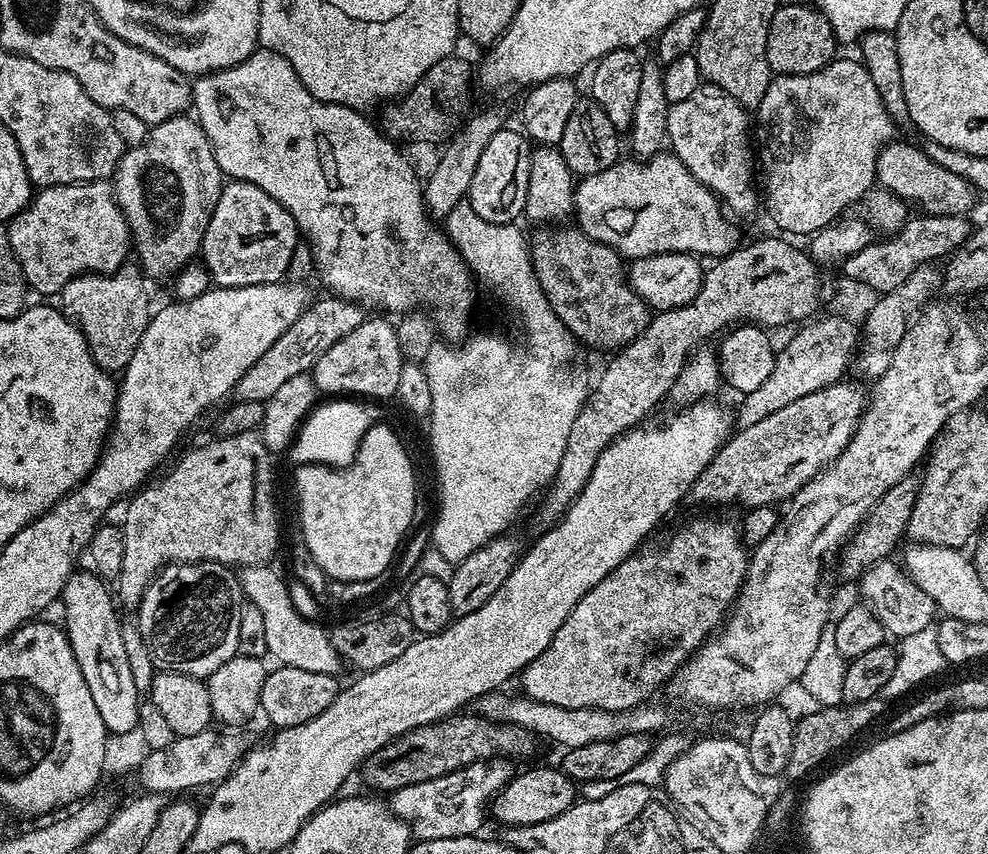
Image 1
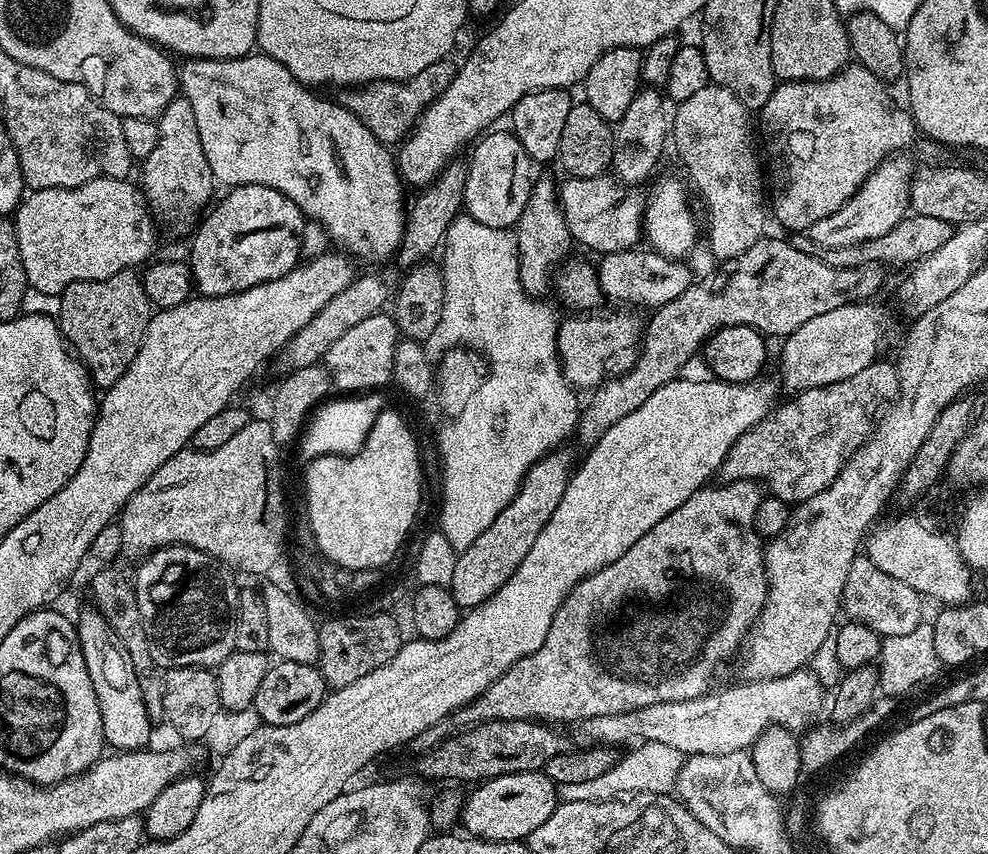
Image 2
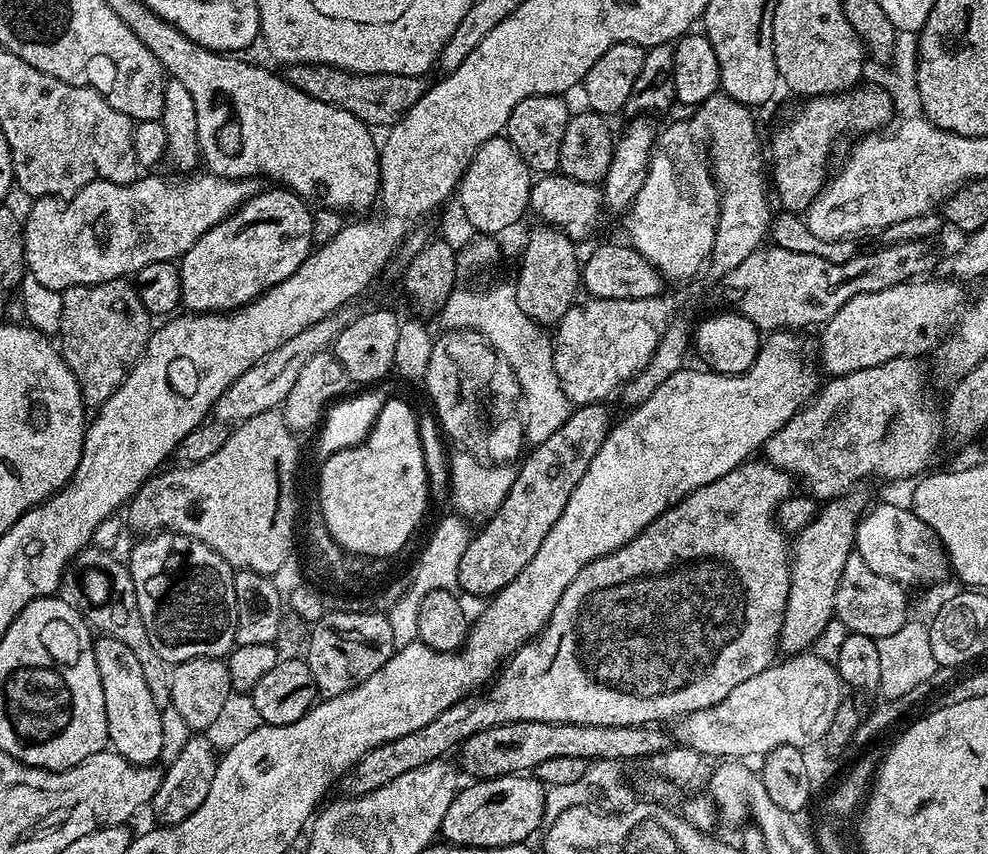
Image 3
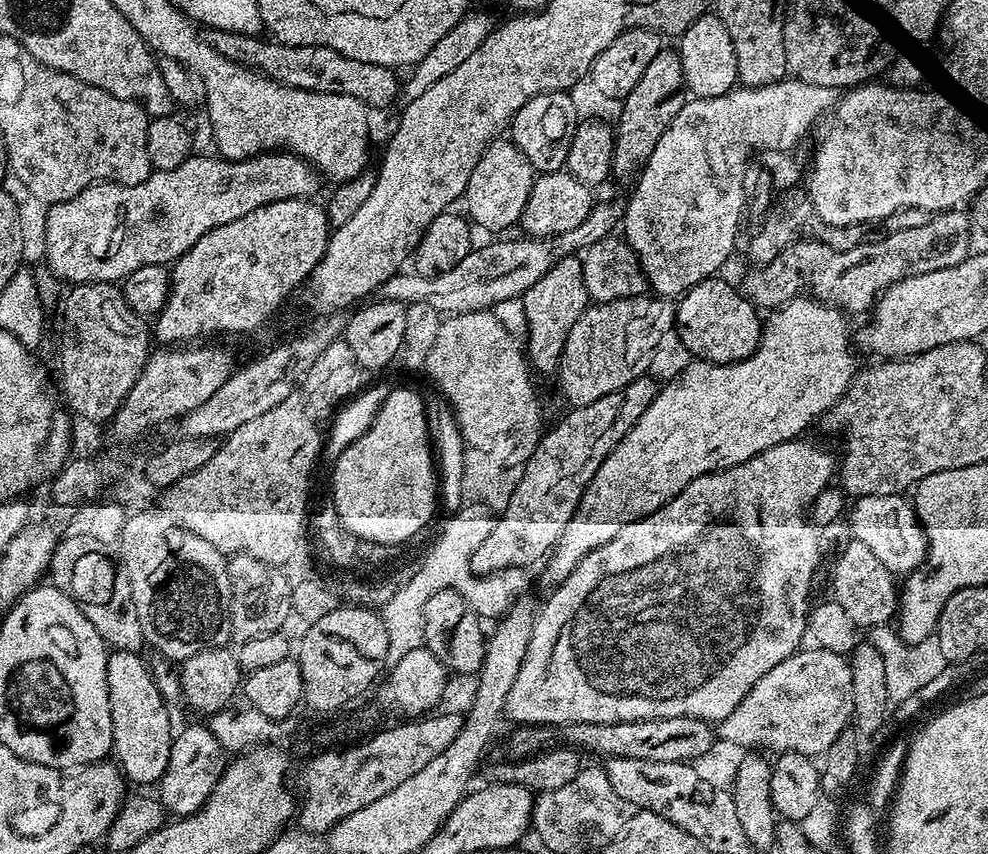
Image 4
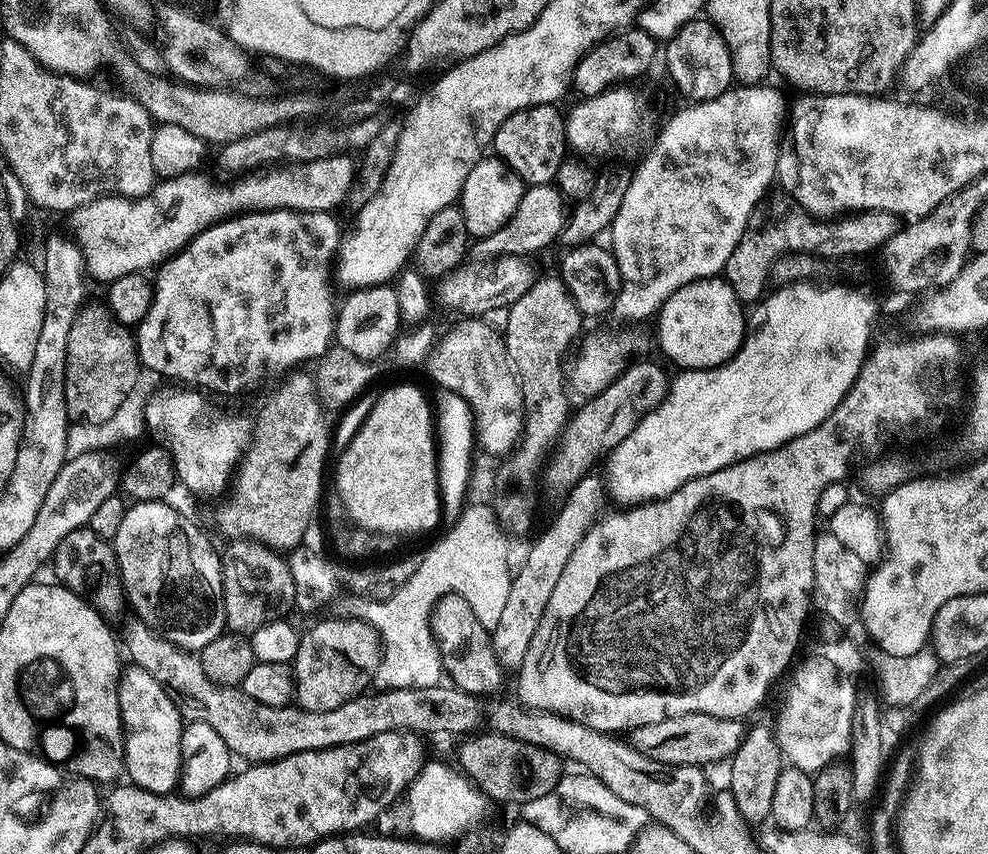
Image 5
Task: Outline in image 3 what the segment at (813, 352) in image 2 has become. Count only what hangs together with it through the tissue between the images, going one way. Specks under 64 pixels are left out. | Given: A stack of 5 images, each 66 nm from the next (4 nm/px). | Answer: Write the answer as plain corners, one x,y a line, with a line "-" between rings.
917,278
886,290
858,294
858,298
850,298
838,314
830,317
819,329
820,364
828,371
827,375
854,374
854,370
882,366
882,362
899,356
920,358
923,352
935,349
961,307
961,285
951,279
928,279
932,278

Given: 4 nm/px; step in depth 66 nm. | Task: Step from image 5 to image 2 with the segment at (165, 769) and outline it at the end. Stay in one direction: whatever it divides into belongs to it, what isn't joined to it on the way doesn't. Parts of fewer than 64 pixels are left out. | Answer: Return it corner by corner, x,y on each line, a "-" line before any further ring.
89,606
81,614
80,620
78,616
75,626
82,646
82,656
86,658
86,668
90,670
90,682
94,682
105,741
111,747
113,744
116,750
134,752
143,749
152,736
152,720
148,717
148,704
144,701
146,688
135,672
130,651
126,650
122,639
108,625
107,618
95,607

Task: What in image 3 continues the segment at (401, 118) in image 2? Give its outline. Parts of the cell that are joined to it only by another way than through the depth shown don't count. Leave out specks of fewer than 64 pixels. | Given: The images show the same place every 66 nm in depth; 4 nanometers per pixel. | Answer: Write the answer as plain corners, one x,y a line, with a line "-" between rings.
290,64
286,68
286,78
295,88
310,94
310,98
338,106
369,126
395,124
426,91
425,81
418,76
353,74
345,68
333,68
331,64

